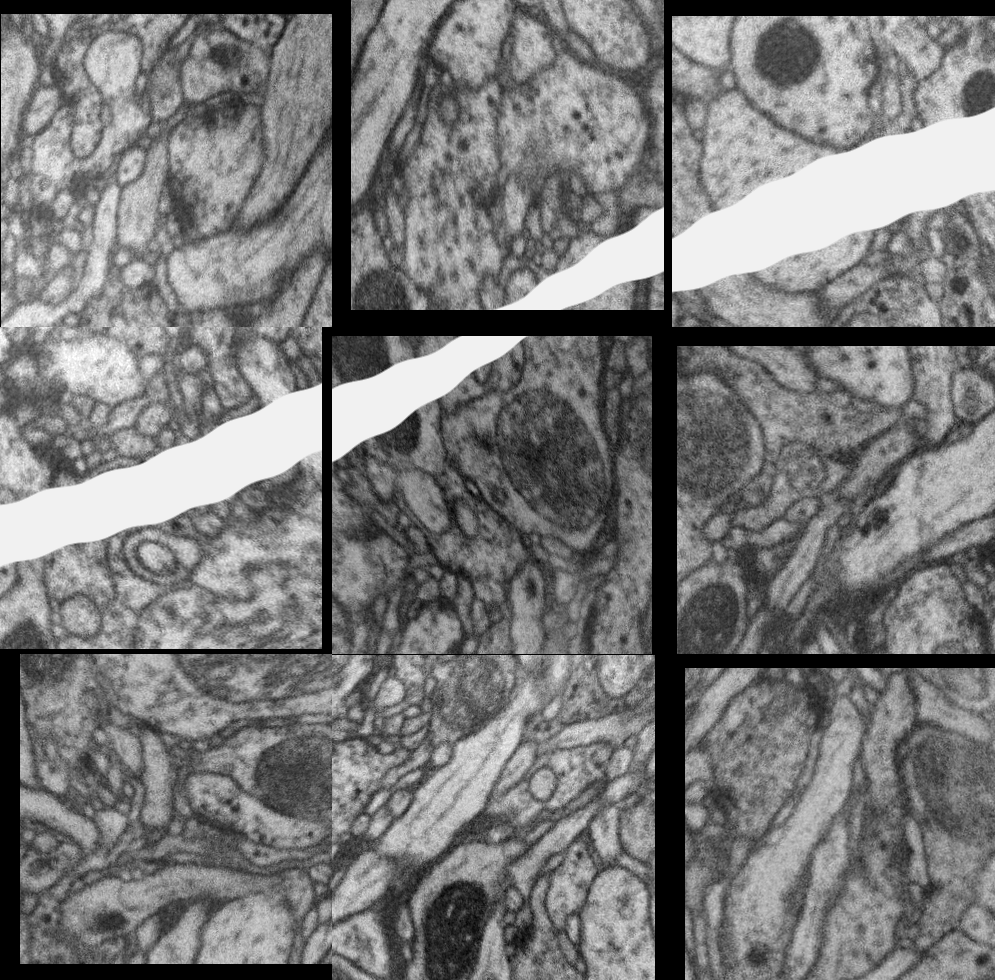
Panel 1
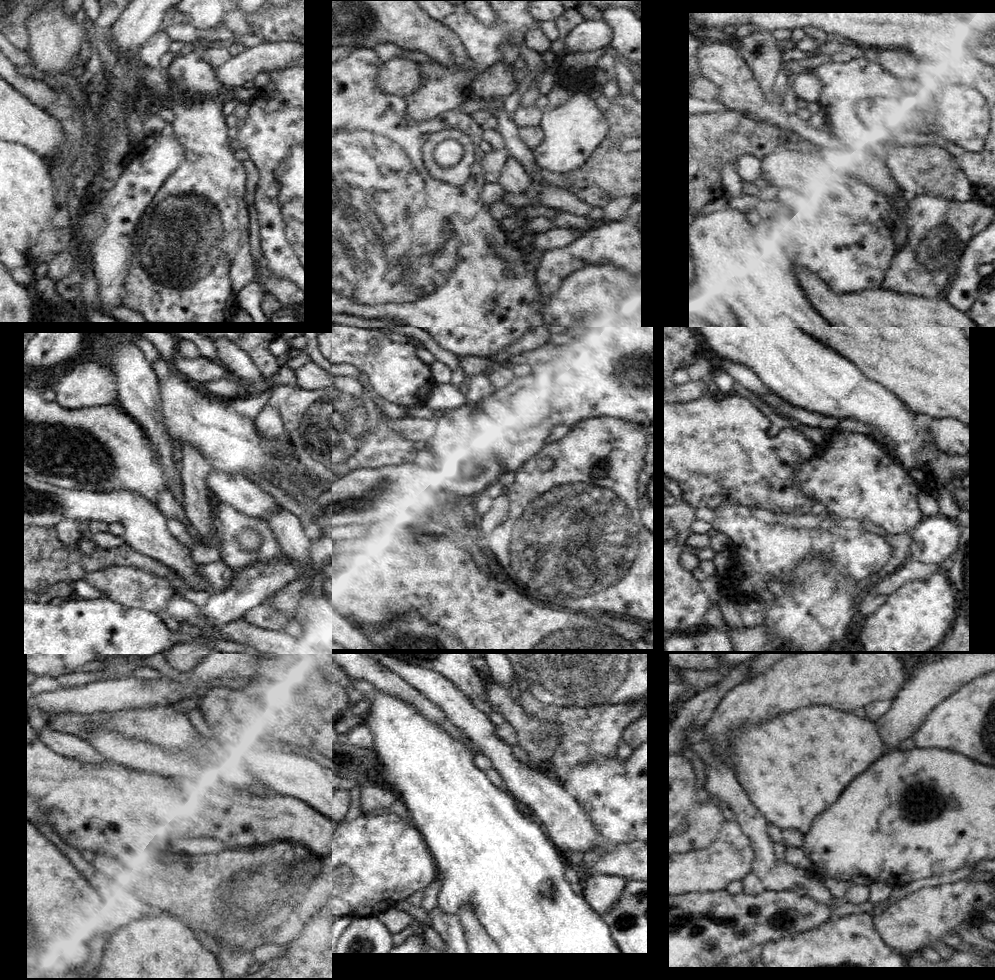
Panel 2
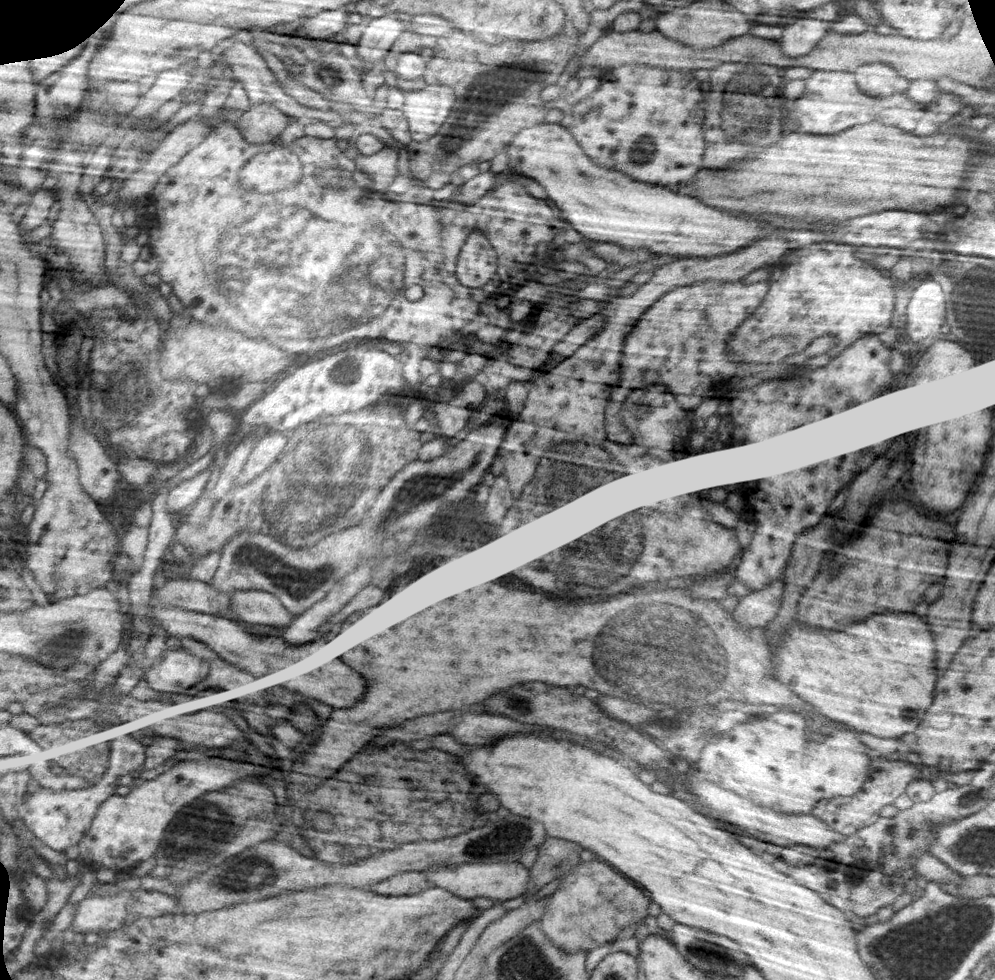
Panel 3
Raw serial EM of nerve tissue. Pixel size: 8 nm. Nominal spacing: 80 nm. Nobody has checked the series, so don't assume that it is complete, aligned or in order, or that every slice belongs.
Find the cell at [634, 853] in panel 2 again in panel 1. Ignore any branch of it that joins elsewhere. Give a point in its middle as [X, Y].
[902, 301]

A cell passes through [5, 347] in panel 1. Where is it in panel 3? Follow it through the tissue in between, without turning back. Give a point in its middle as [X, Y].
[377, 37]

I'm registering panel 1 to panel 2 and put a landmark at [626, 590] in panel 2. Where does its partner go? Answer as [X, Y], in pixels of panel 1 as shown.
[574, 395]

